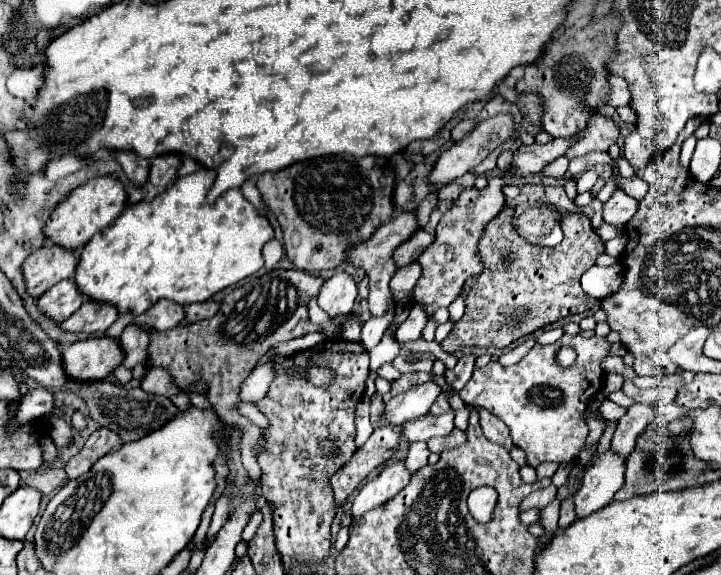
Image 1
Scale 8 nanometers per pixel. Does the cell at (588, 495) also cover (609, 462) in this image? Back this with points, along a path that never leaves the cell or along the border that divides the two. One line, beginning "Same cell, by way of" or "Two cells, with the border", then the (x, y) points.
Same cell, by way of (599, 491)

